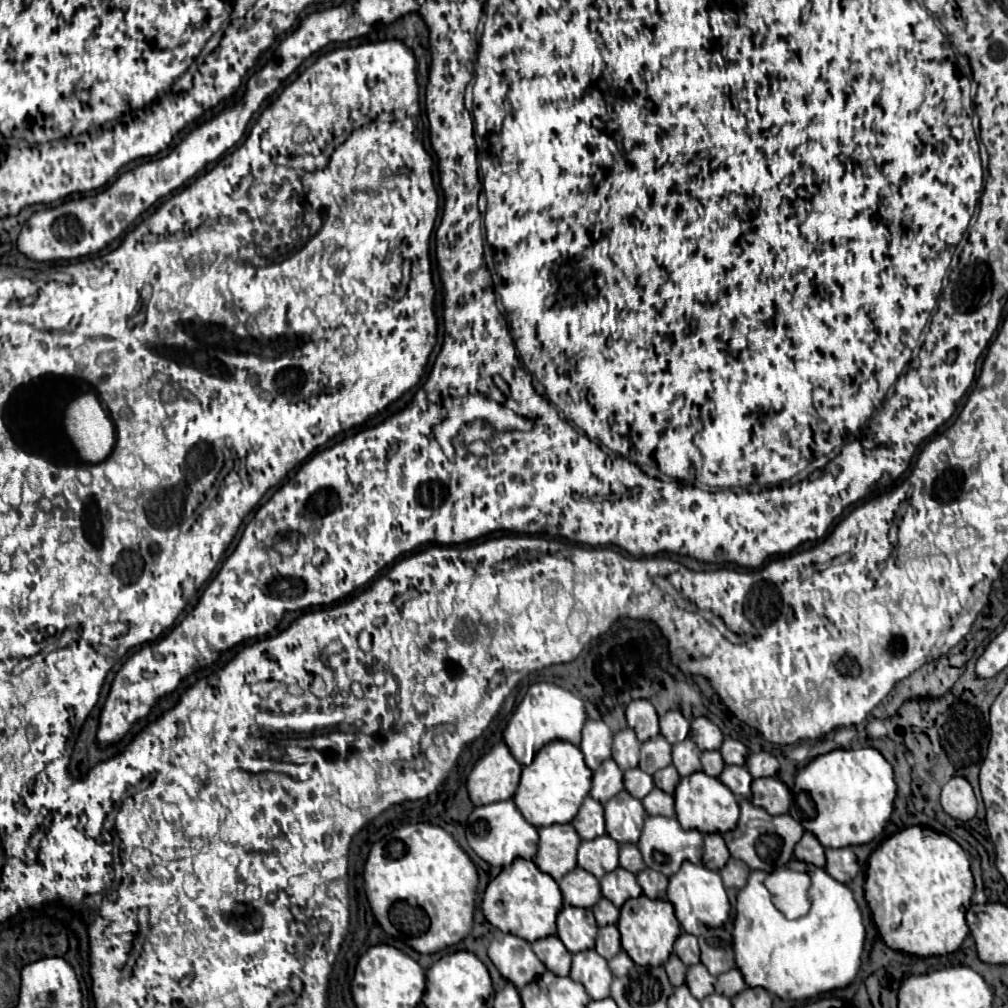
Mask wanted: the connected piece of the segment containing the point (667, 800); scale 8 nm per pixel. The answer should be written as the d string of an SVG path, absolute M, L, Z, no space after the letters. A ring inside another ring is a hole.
M657 787L643 799L643 807L649 815L663 815L663 817L673 817L675 815L675 805L673 805L673 795L659 791Z

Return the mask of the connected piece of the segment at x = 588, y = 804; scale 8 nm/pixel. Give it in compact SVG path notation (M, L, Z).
M591 797L583 801L583 807L571 821L575 831L579 831L581 839L595 839L605 833L605 819L603 819L603 805Z

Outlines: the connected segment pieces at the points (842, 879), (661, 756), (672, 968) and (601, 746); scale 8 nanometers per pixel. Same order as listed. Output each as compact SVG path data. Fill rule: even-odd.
M843 847L843 849L827 849L825 855L827 855L825 871L833 879L837 879L839 883L849 883L857 875L859 863L857 863L855 853L849 847Z
M657 735L655 739L649 739L641 745L641 759L639 769L653 775L655 771L671 765L671 745L663 739L663 735Z
M673 953L671 955L671 959L665 963L665 971L667 971L667 975L669 975L669 979L671 979L671 985L673 987L679 987L679 985L683 985L685 983L685 973L687 973L687 967L681 963L681 959Z
M587 721L583 727L583 741L581 741L581 751L585 755L585 763L591 771L599 767L605 759L611 757L611 743L613 743L613 733L603 721Z

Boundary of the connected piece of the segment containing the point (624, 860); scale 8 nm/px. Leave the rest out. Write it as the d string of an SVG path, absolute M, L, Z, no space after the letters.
M621 845L619 847L619 865L631 873L639 873L645 869L645 863L643 863L643 857L637 849L637 845Z

